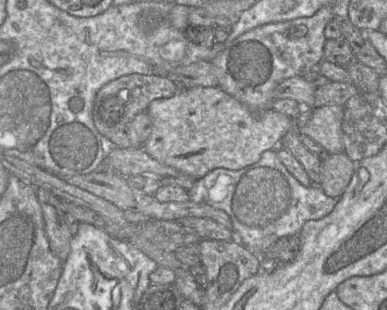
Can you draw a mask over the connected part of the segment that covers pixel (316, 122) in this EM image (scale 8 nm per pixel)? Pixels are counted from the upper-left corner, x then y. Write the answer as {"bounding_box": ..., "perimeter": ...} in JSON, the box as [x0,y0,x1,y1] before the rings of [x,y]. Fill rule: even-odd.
{"bounding_box":[299,105,344,154],"perimeter":[[[324,105],[313,108],[308,124],[299,128],[301,135],[309,136],[329,154],[344,152],[342,141],[342,120],[344,106]]]}

